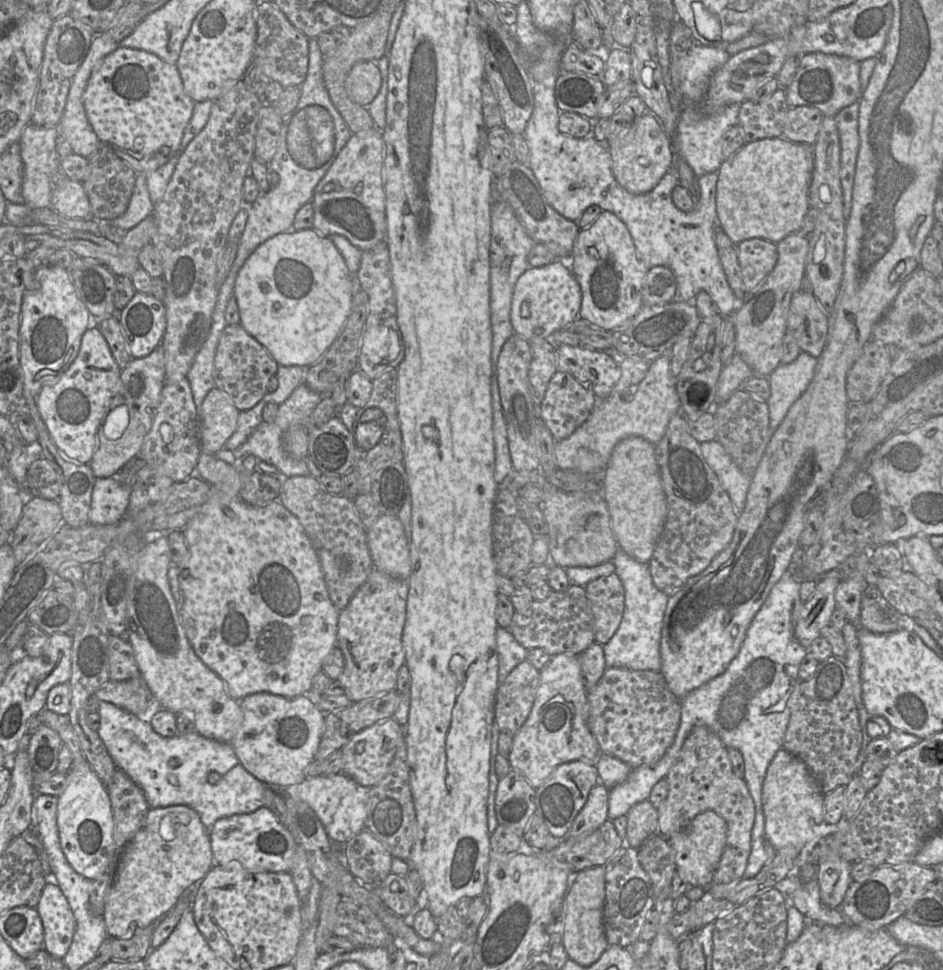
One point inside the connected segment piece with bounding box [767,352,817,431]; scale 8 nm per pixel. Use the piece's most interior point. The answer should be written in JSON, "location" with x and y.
{"location":[788,381]}

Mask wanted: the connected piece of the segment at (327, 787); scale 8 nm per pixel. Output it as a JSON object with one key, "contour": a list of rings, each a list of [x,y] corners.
{"contour":[[[344,773],[313,777],[283,788],[296,800],[305,802],[316,814],[331,841],[344,844],[364,830],[367,817],[368,787],[358,784]]]}

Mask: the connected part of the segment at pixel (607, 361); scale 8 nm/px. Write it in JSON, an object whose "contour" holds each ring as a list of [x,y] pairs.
{"contour":[[[561,345],[556,348],[556,362],[559,371],[571,374],[602,399],[610,395],[620,377],[619,364],[602,350]]]}

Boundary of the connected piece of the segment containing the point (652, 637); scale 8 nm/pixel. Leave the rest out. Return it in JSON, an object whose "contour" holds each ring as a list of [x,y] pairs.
{"contour":[[[618,549],[611,561],[590,567],[564,568],[572,584],[585,586],[592,580],[616,573],[624,593],[625,607],[620,625],[611,639],[603,645],[607,667],[623,667],[631,670],[661,670],[660,642],[662,622],[669,596],[653,583],[648,563],[639,562],[622,549]]]}

